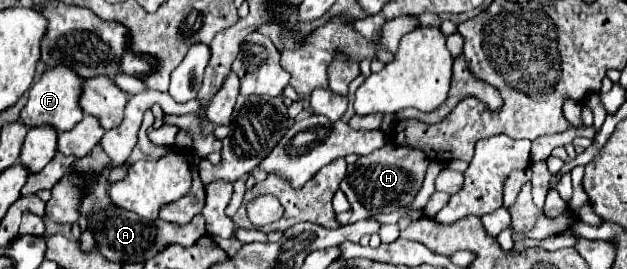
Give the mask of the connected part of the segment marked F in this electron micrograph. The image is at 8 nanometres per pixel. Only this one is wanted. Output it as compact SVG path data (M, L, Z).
M67 66L49 68L41 76L41 80L35 82L33 88L29 90L29 100L19 114L19 122L23 122L29 128L49 124L57 132L67 132L83 118L83 112L79 108L79 96L81 96L81 78L73 70L69 70Z

